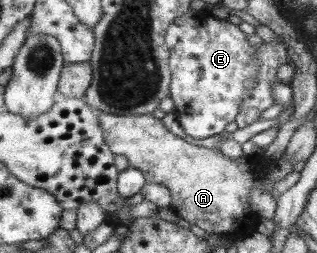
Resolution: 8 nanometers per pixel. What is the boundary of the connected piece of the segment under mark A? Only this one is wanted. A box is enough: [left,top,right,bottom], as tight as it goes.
[97,111,300,236]

